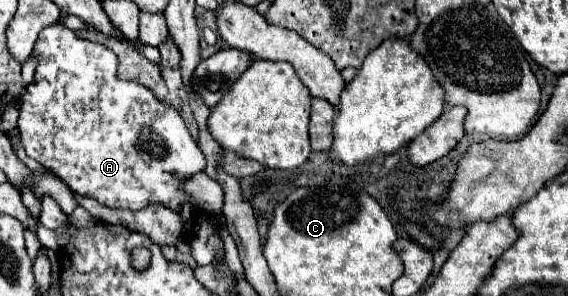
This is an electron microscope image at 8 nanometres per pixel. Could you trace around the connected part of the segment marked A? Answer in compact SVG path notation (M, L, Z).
M62 23L46 27L34 45L34 51L38 55L38 63L44 63L44 69L40 65L40 69L34 73L34 81L26 87L18 117L20 139L28 157L36 159L40 165L58 175L72 191L92 197L106 207L138 211L152 203L160 203L172 211L178 211L184 221L182 237L188 241L192 257L198 261L198 265L210 265L224 259L224 243L218 229L208 219L208 213L196 209L188 191L184 189L186 179L204 171L206 159L190 137L178 111L160 103L146 87L134 81L120 81L116 77L116 55L104 45L80 39Z

